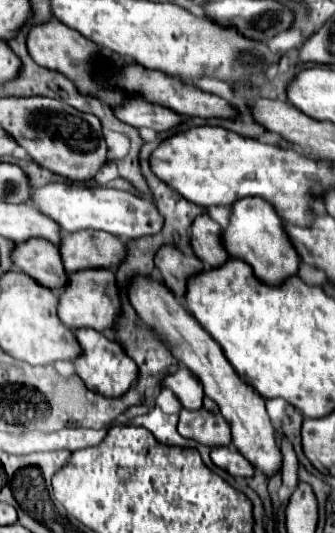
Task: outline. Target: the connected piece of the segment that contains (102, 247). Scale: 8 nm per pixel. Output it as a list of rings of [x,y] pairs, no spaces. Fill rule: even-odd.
[[[102,231],[62,233],[60,255],[68,273],[104,267],[114,269],[126,259],[126,243]]]

